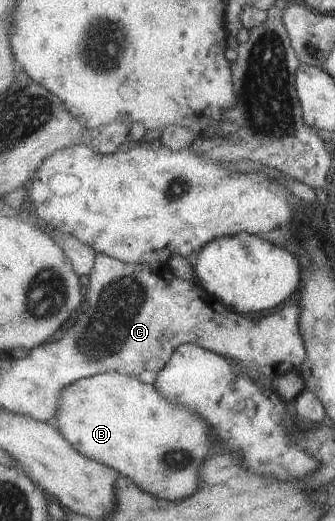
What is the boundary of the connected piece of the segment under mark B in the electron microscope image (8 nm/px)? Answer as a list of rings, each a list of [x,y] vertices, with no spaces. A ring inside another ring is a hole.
[[[119,373],[112,374],[97,374],[83,380],[76,381],[75,384],[69,384],[63,391],[63,396],[60,397],[60,412],[56,413],[52,424],[60,431],[60,434],[85,457],[91,458],[95,461],[101,462],[115,471],[119,472],[121,476],[132,479],[141,489],[145,489],[147,493],[153,493],[153,497],[161,497],[161,499],[179,499],[179,497],[191,497],[195,493],[195,489],[200,487],[200,469],[203,463],[208,459],[209,455],[214,455],[218,452],[221,446],[217,441],[221,441],[216,437],[215,430],[212,426],[195,411],[190,410],[188,406],[173,405],[169,403],[165,397],[159,395],[157,388],[152,385],[147,385],[138,378],[129,377],[128,375],[119,375]]]

